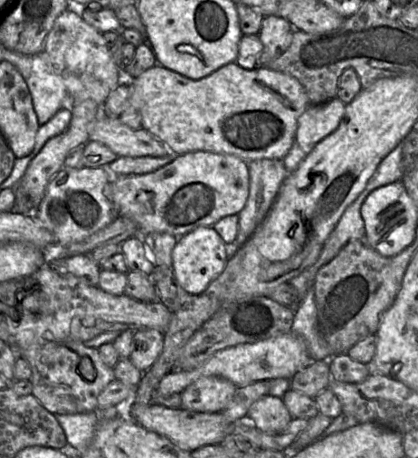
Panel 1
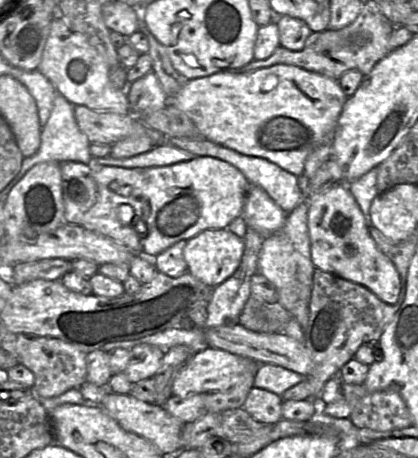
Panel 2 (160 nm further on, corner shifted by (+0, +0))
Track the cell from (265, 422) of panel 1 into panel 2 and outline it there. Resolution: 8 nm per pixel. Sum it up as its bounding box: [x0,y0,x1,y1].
[243,387,282,424]

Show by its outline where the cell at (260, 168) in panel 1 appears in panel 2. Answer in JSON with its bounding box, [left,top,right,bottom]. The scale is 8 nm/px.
[205,228,265,327]

